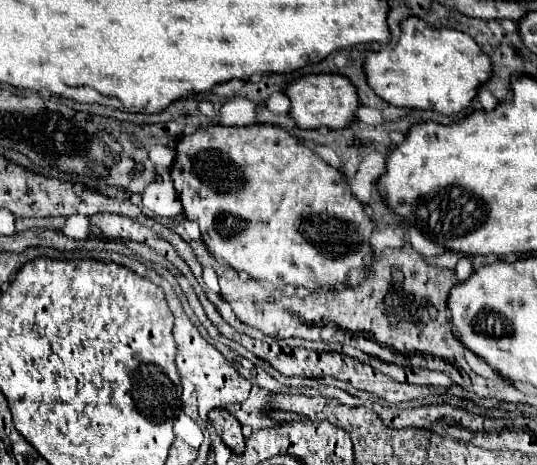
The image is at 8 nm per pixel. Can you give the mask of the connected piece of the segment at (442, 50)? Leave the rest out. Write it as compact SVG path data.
M408 16L400 24L396 52L370 52L362 64L368 86L388 104L400 108L434 110L440 114L458 114L468 108L480 84L490 78L490 58L464 32L452 28L434 28L428 22Z

